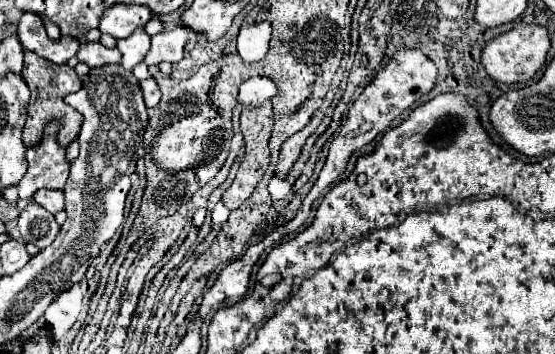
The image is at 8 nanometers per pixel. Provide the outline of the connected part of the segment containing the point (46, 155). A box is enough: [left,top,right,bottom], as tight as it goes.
[17,119,69,199]

